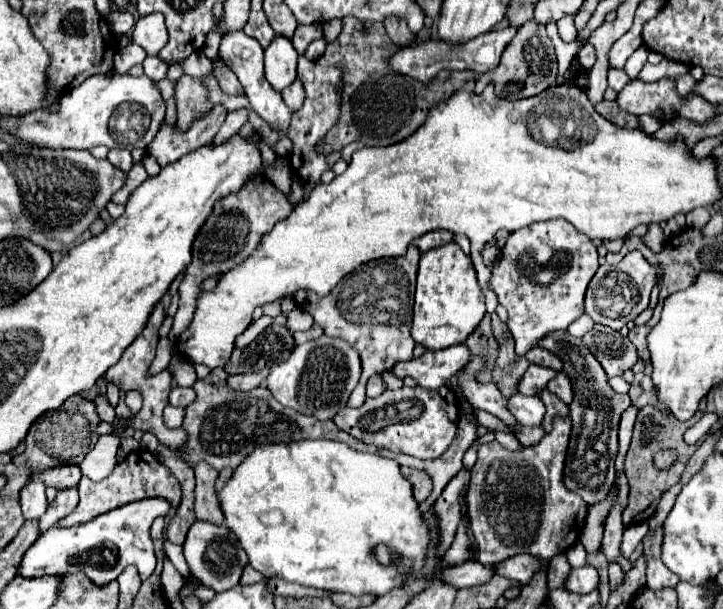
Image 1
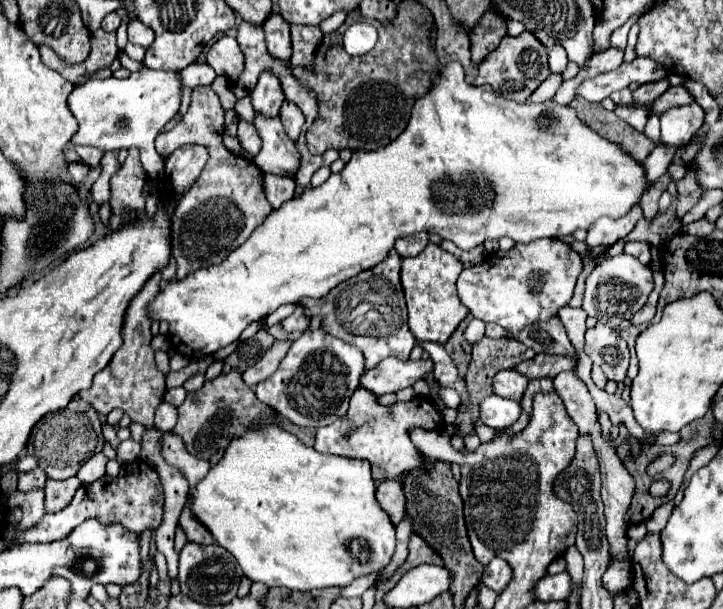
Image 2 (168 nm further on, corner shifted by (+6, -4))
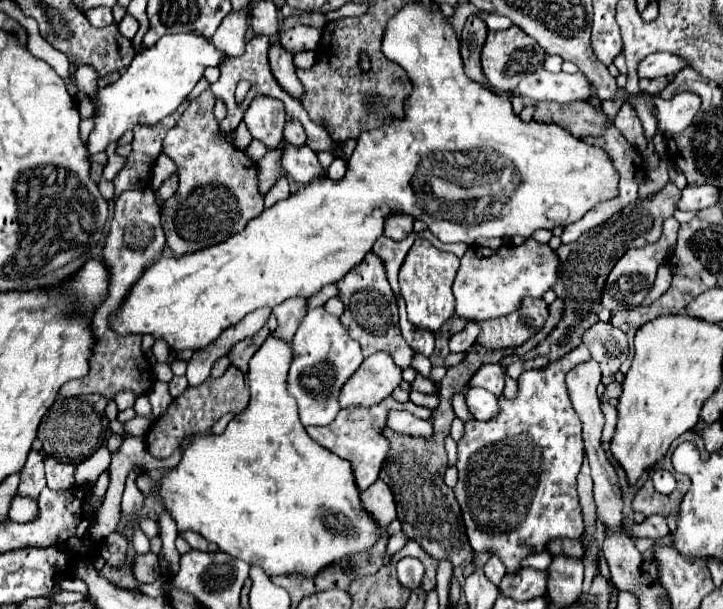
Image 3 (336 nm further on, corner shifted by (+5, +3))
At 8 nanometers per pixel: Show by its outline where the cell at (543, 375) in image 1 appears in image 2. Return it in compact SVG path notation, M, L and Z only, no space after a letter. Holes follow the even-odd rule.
M500 370L494 376L492 392L496 396L500 396L500 398L508 398L508 400L520 402L522 394L526 390L526 384L528 384L526 376L518 374L518 372L512 372L512 370Z

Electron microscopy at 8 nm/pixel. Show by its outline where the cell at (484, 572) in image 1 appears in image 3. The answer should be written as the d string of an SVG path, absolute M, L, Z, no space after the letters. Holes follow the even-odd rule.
M403 557L397 563L397 575L399 575L399 583L407 589L417 589L423 581L425 575L425 567L419 559L415 557Z

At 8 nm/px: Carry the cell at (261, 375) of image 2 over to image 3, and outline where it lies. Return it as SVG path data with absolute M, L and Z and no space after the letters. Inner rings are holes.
M293 297L293 299L277 305L273 309L273 315L277 317L279 327L273 331L273 337L279 337L281 341L291 341L297 327L301 325L305 313L307 313L305 299L301 299L301 297Z

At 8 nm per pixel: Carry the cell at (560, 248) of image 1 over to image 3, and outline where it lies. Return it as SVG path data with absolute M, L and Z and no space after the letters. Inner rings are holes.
M529 237L523 245L501 245L499 249L471 247L461 257L461 267L453 283L457 315L463 319L491 319L515 313L525 297L541 299L559 279L559 257L549 245Z

